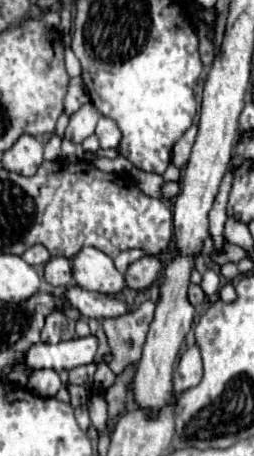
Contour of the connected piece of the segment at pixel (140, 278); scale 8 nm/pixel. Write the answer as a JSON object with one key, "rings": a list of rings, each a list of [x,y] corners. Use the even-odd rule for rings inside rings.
{"rings":[[[145,255],[141,259],[137,259],[135,263],[129,265],[127,273],[125,273],[125,281],[129,289],[141,291],[145,287],[149,287],[157,275],[161,271],[161,261],[157,255]]]}

